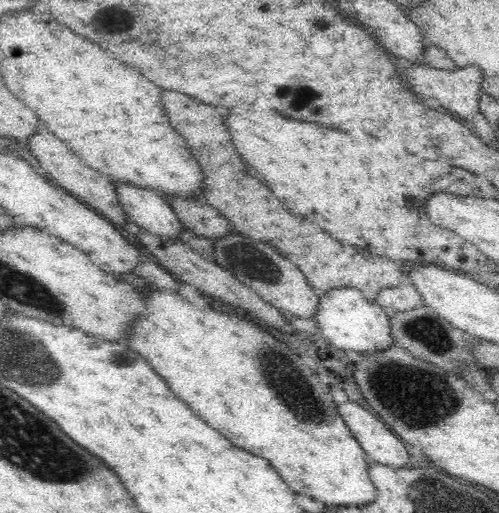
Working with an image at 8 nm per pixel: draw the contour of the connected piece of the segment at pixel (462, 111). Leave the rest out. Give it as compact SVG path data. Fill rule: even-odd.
M427 44L423 48L425 65L413 65L410 68L403 68L401 74L409 88L417 94L423 96L423 100L433 102L437 108L443 108L445 112L463 118L463 122L471 124L475 114L480 112L479 108L479 94L483 85L481 85L481 78L483 73L477 66L467 66L463 68L456 67L454 61L446 54L446 50L431 44Z

